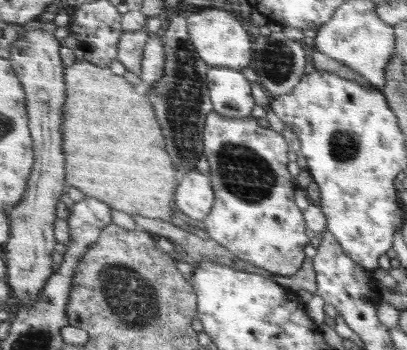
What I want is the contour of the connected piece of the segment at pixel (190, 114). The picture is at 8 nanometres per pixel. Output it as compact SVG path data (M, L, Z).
M175 16L165 24L165 47L167 50L165 77L149 91L159 121L166 134L167 149L174 158L178 176L181 178L192 169L204 153L203 132L208 113L214 111L207 87L207 65L197 55L187 32L185 17Z

